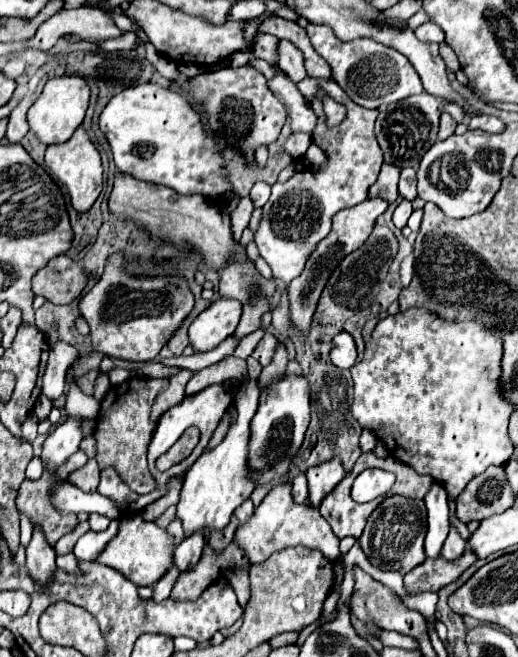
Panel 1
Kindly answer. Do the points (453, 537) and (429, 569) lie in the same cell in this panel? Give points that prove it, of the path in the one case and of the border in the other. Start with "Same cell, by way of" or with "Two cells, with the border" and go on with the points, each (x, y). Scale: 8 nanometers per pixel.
Two cells, with the border (441, 557), (445, 558), (447, 561), (457, 560), (464, 553), (464, 550), (466, 550), (468, 546)

